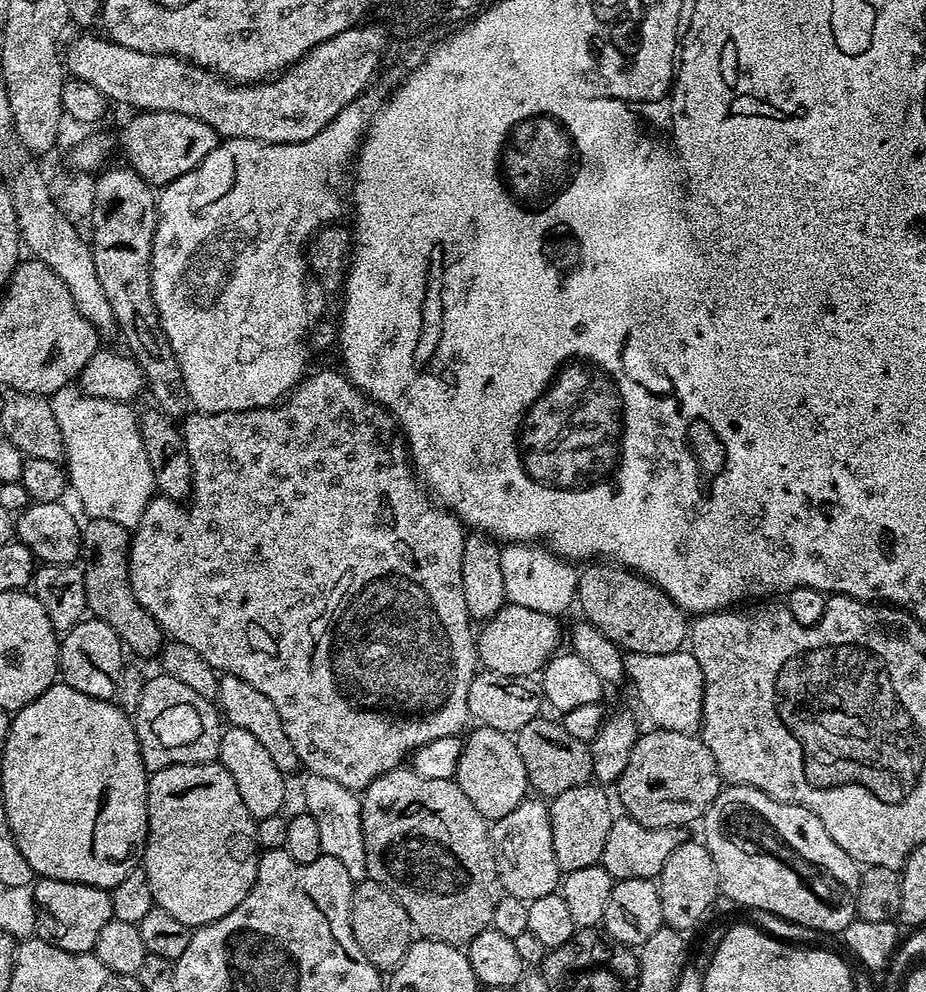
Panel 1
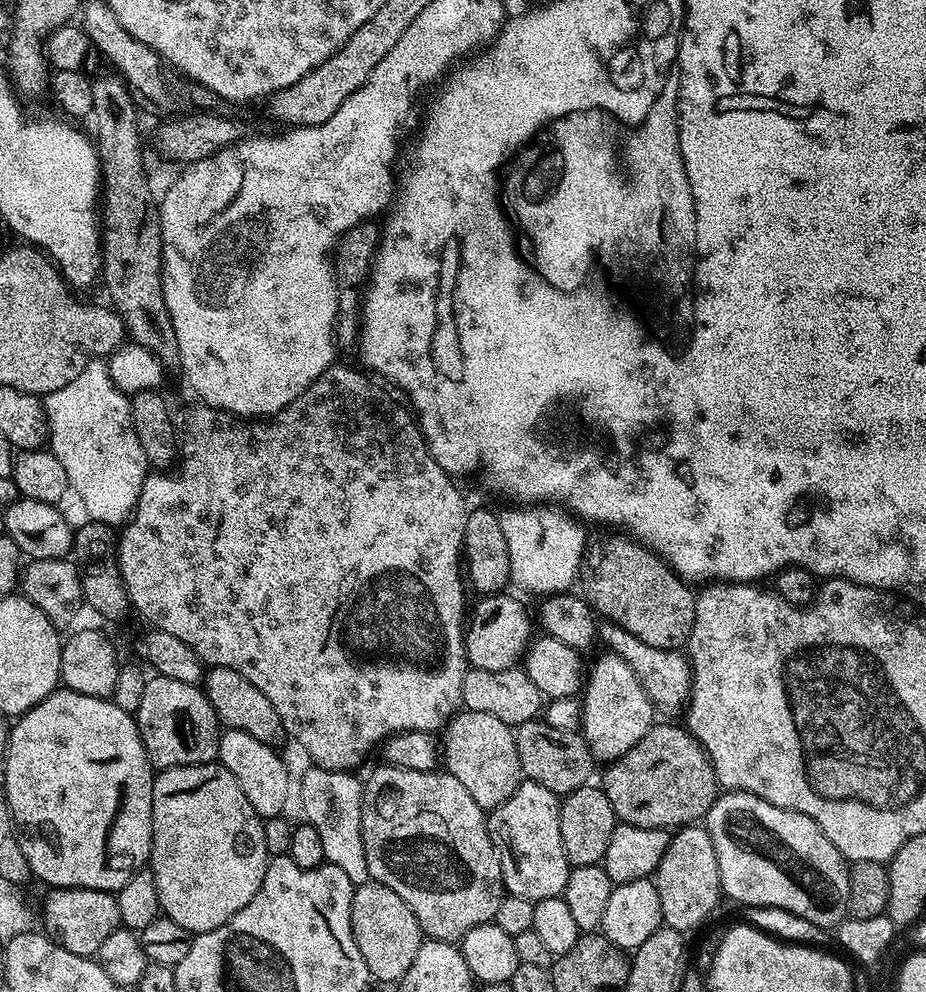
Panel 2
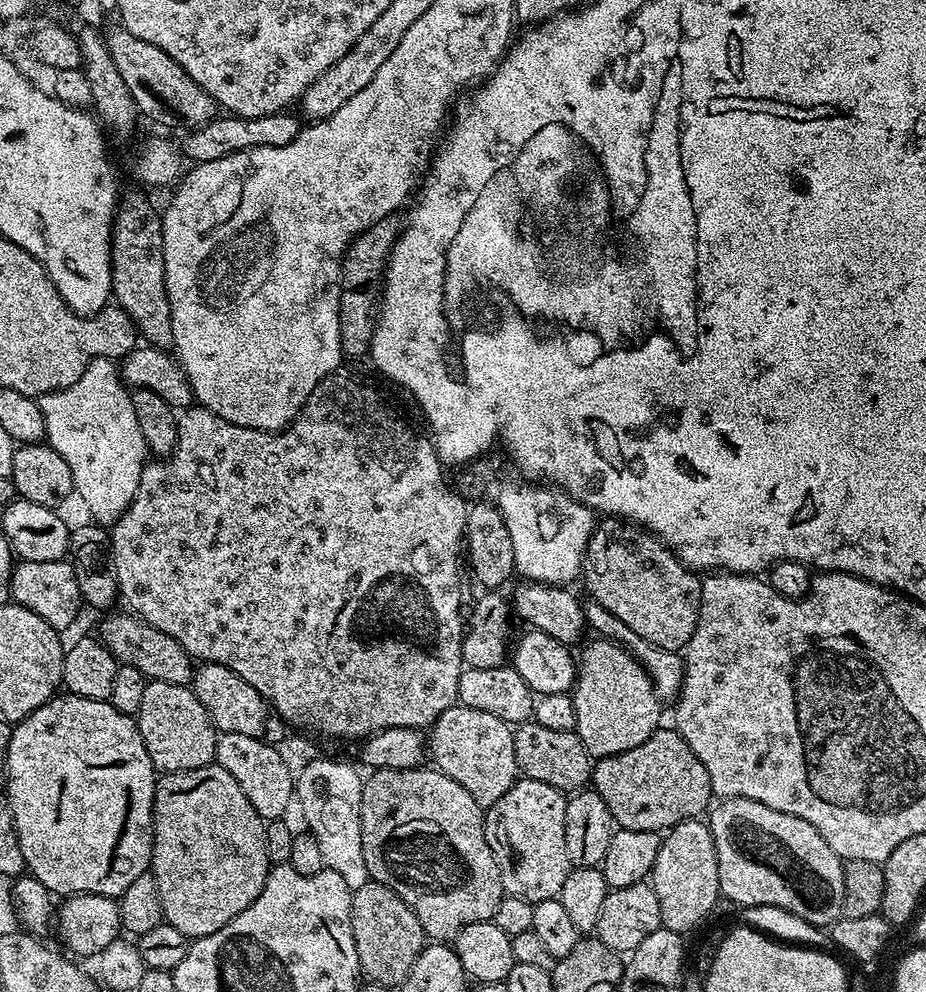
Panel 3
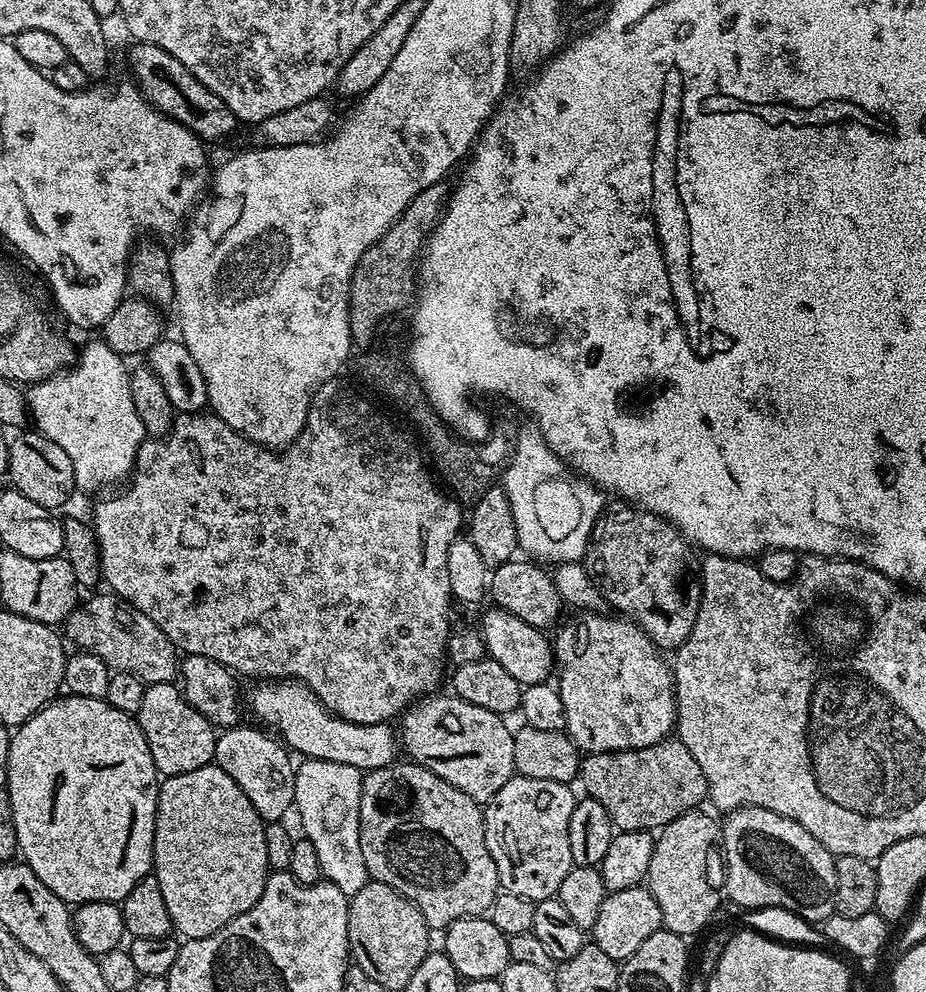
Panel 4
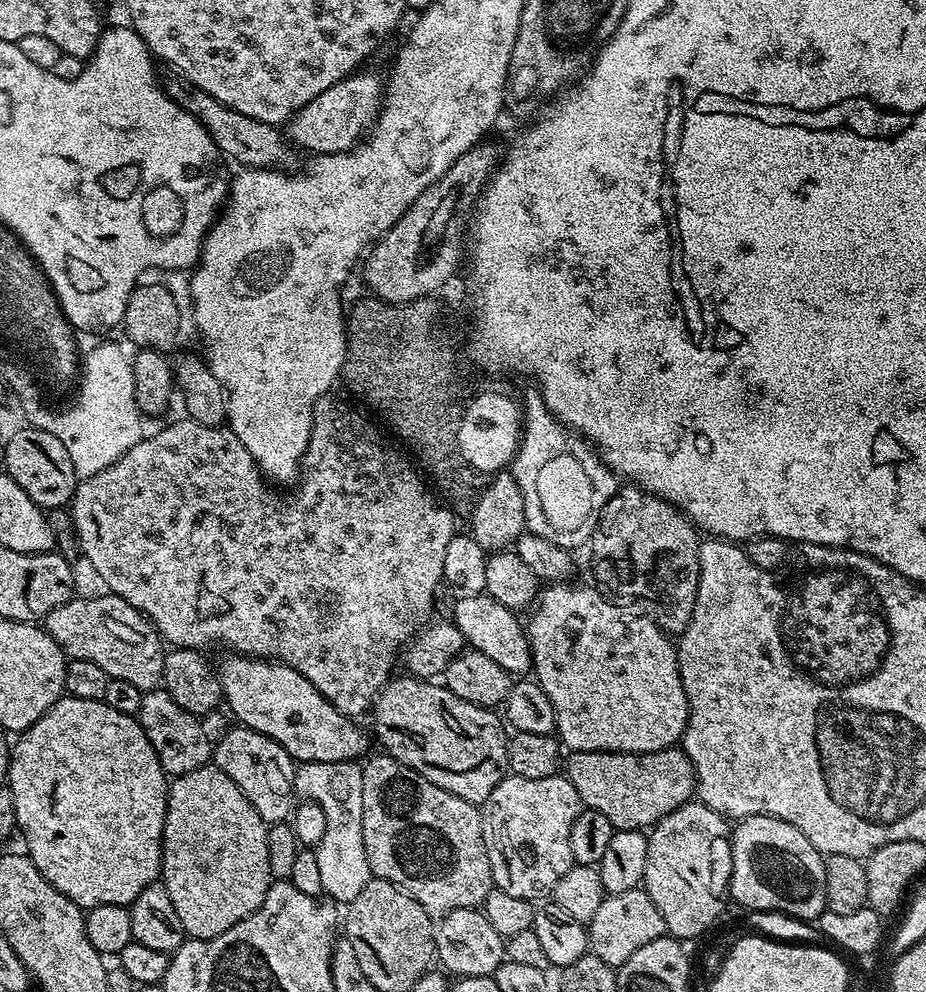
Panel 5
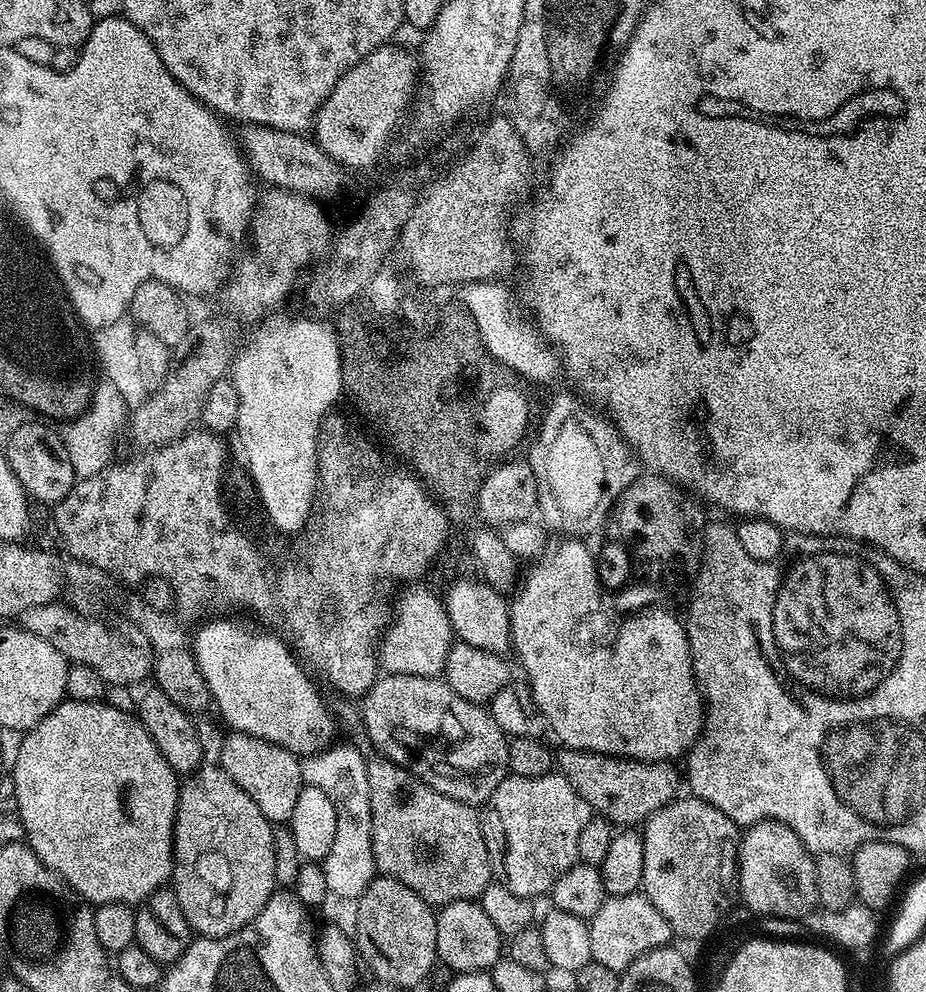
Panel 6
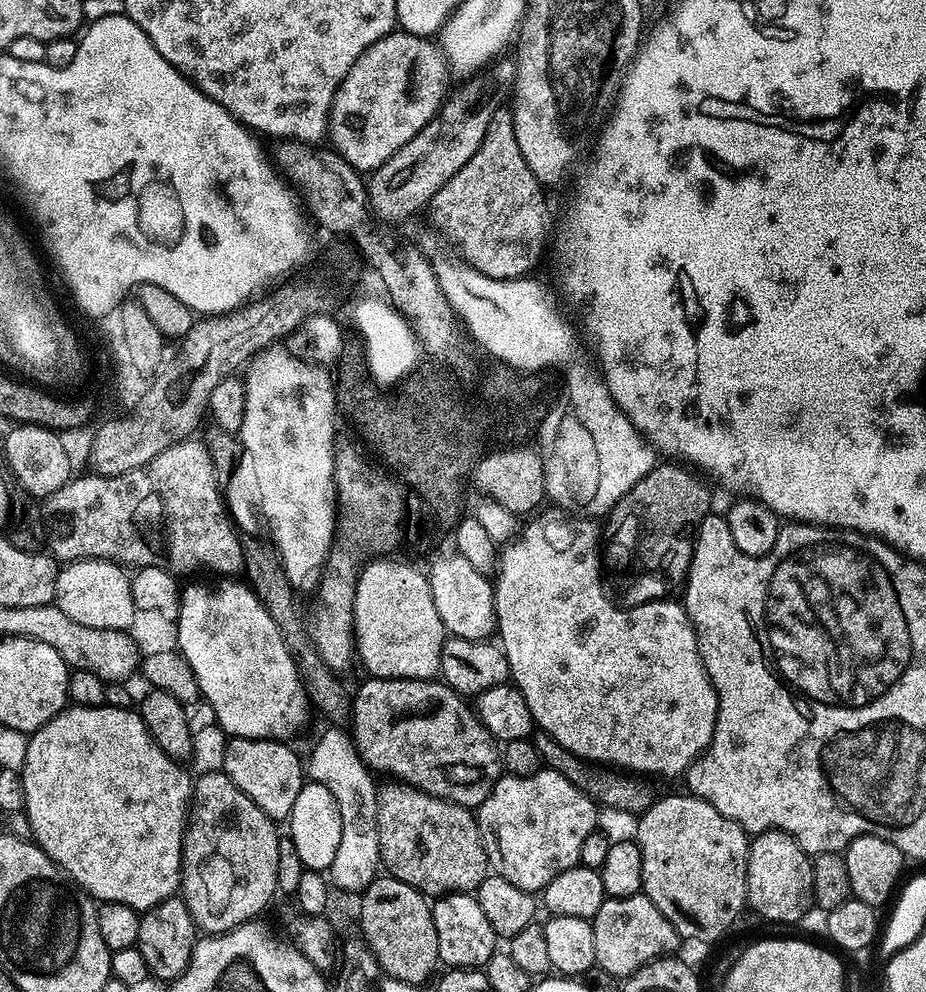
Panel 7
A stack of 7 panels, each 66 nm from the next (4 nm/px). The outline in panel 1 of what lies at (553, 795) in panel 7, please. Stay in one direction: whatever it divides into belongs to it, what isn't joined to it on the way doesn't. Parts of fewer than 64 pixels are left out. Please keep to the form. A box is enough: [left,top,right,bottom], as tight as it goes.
[490,798,562,901]

